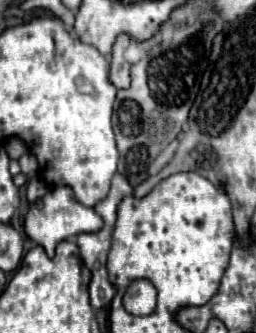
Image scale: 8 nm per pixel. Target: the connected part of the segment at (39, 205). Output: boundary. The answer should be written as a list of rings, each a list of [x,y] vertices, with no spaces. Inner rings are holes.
[[[68,186],[54,188],[46,196],[42,196],[40,200],[36,200],[30,206],[30,210],[26,214],[26,220],[24,220],[26,234],[36,244],[40,244],[50,258],[54,256],[54,250],[56,250],[56,244],[58,242],[68,240],[68,238],[74,238],[74,236],[84,234],[84,232],[98,232],[100,228],[102,228],[102,218],[92,208],[82,206],[82,202],[78,202],[74,198],[74,192]]]

